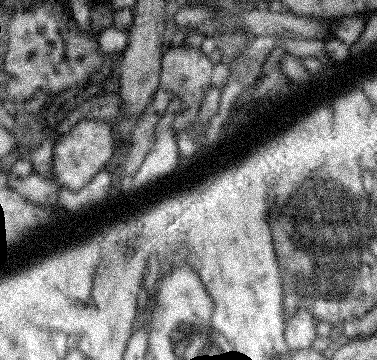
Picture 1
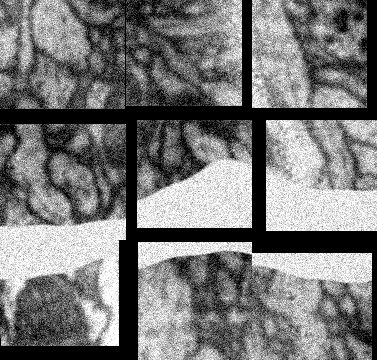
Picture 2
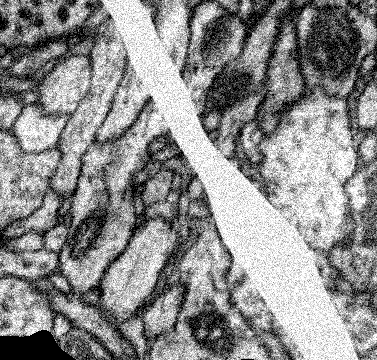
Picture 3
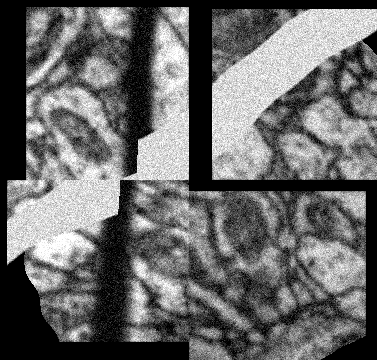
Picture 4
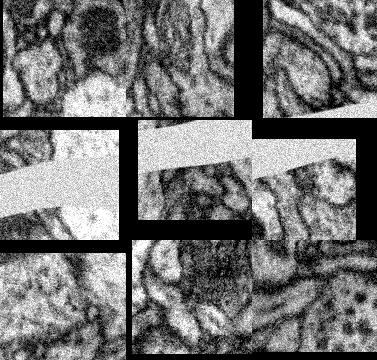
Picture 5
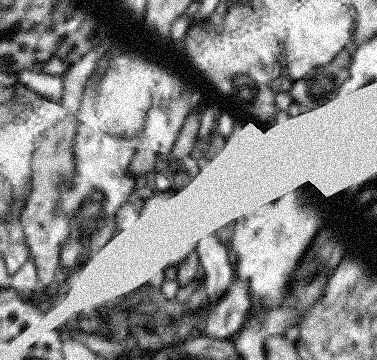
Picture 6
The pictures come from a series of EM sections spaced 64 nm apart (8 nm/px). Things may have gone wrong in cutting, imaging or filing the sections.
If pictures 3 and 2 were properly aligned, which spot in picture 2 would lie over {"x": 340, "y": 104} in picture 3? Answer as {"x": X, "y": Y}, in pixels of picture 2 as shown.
{"x": 114, "y": 186}

